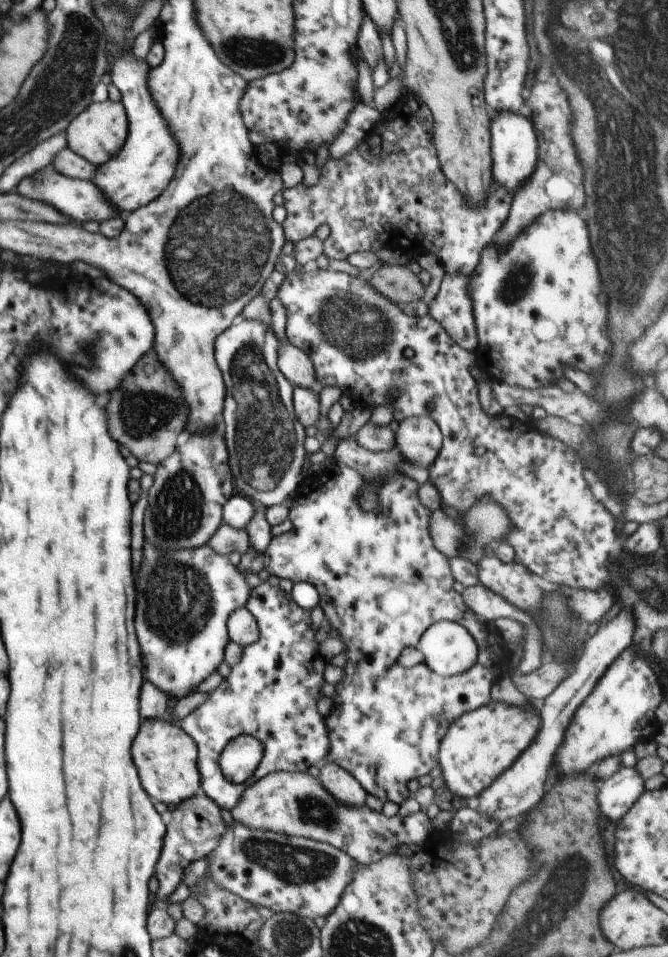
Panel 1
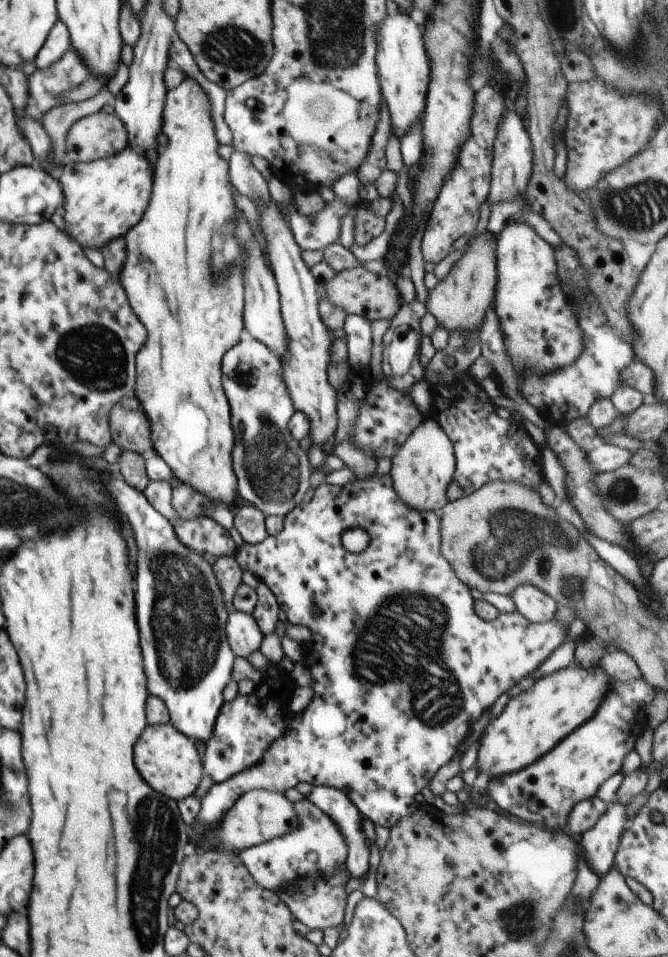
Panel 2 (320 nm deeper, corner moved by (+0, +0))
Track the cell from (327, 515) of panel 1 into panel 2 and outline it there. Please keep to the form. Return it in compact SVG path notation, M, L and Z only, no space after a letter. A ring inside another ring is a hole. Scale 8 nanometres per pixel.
M376 472L370 478L364 480L354 479L344 486L334 486L330 483L322 483L319 486L308 504L300 503L293 508L285 517L285 523L280 534L268 535L259 543L243 543L234 554L240 568L248 570L254 574L258 580L262 581L274 593L278 606L282 612L282 617L292 624L310 629L312 638L310 642L301 644L300 652L303 659L308 664L311 674L310 687L313 696L309 704L299 713L294 714L289 722L285 733L277 738L269 749L262 755L261 761L241 773L235 774L228 780L215 783L202 799L202 806L199 815L195 819L199 828L199 844L193 847L189 845L189 851L205 853L211 848L211 843L207 840L207 832L215 829L222 820L226 811L234 806L234 803L251 790L267 790L284 793L288 788L295 788L298 782L308 782L314 787L325 786L345 792L346 796L354 803L360 811L362 818L369 818L374 824L392 828L400 822L401 818L410 816L418 807L414 801L414 796L422 792L430 779L440 768L448 764L459 754L459 747L469 738L471 726L490 709L494 702L512 688L520 680L532 677L532 674L565 640L566 629L555 618L545 623L533 623L524 618L518 611L511 613L500 613L492 621L482 620L476 613L474 600L470 593L469 586L466 586L459 576L453 571L450 563L441 553L441 518L439 512L419 511L406 506L405 502L394 490L390 475L379 476ZM350 527L363 527L369 534L370 544L364 552L352 554L348 552L342 544L343 532ZM314 608L321 612L318 617L314 616ZM446 640L452 642L452 648L446 646ZM414 686L414 690L412 690Z

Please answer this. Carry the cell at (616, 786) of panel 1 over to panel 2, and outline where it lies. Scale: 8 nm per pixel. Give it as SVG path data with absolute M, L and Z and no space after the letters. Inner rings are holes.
M612 802L593 828L580 836L585 861L600 878L614 867L615 854L627 826L625 806Z

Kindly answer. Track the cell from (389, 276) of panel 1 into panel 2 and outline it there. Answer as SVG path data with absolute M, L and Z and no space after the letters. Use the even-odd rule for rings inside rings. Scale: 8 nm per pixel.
M362 266L340 271L332 279L320 284L320 298L326 298L330 304L348 315L360 315L370 321L390 320L403 304L396 287L397 283L388 276L388 273L374 274Z

